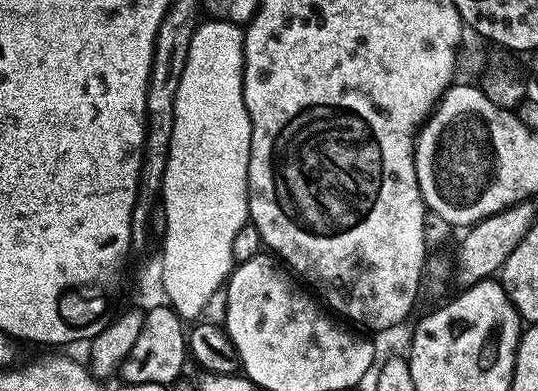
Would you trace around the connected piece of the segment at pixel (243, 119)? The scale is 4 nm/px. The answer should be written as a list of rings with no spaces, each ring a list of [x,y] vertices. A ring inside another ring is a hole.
[[[207,19],[196,29],[193,39],[189,43],[189,51],[185,59],[185,71],[183,72],[183,84],[177,87],[177,99],[175,100],[175,118],[173,119],[173,135],[169,143],[167,162],[165,163],[163,189],[161,202],[165,209],[168,229],[162,237],[161,258],[164,265],[165,290],[168,292],[170,306],[175,310],[178,317],[184,322],[191,323],[207,309],[207,304],[215,297],[215,292],[224,288],[225,282],[231,275],[231,270],[236,264],[233,255],[233,238],[237,231],[241,231],[243,225],[248,224],[249,214],[247,211],[247,180],[249,179],[249,151],[251,150],[251,120],[249,111],[245,107],[245,95],[243,94],[243,29],[233,21],[220,21]]]

